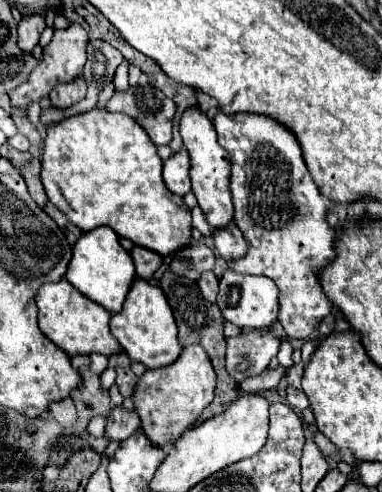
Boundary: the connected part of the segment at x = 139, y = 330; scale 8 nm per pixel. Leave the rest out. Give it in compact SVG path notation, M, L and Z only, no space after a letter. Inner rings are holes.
M134 279L122 311L114 313L110 319L110 331L118 339L118 343L124 347L128 357L132 361L144 363L148 369L170 365L180 355L180 345L178 345L178 337L176 337L178 327L176 327L172 309L168 305L162 289L156 285L150 285L144 279Z

